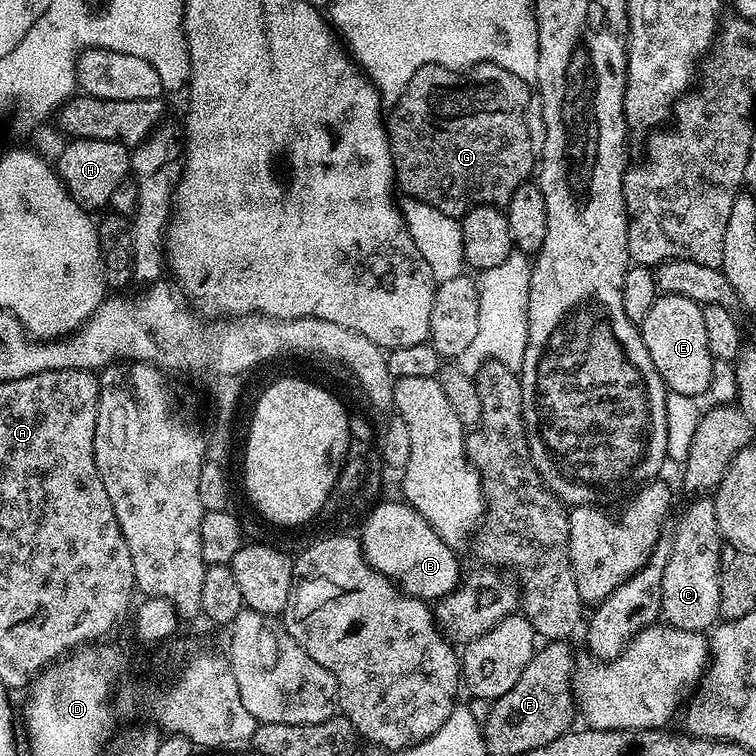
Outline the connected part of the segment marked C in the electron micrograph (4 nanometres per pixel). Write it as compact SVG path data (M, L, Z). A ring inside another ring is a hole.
M704 494L680 516L676 524L676 533L670 536L672 549L670 562L662 574L662 616L671 627L687 632L707 633L720 620L720 554L722 537L718 530L718 518L714 514L714 499Z

